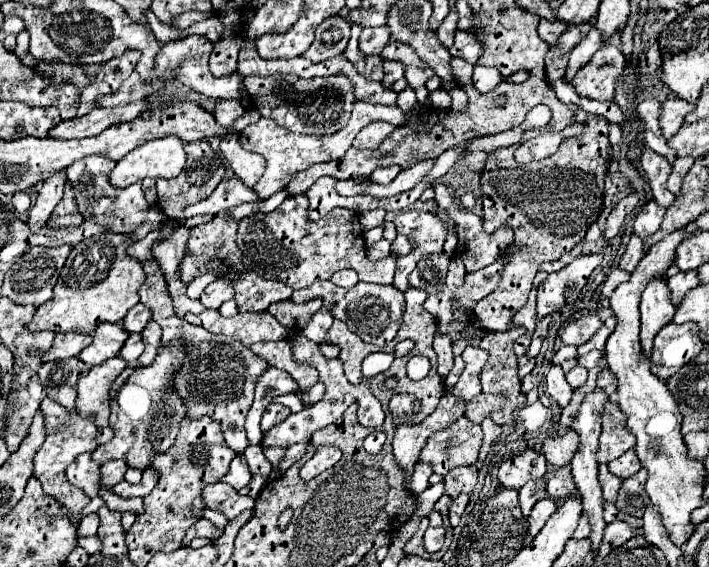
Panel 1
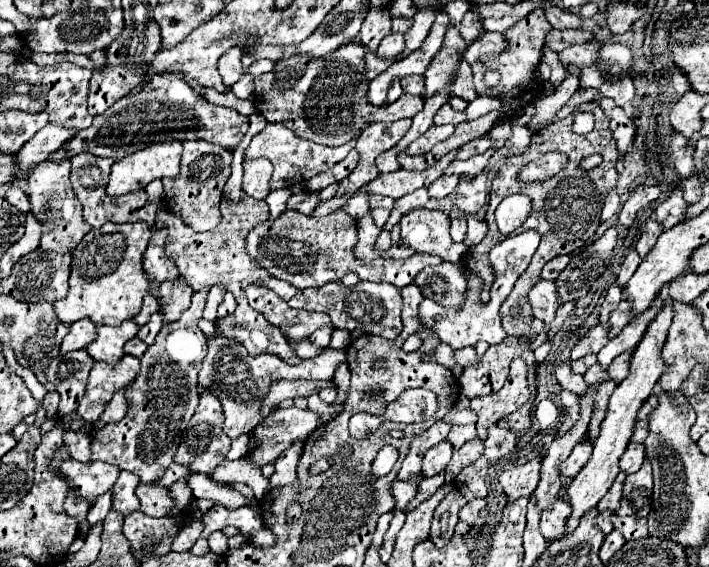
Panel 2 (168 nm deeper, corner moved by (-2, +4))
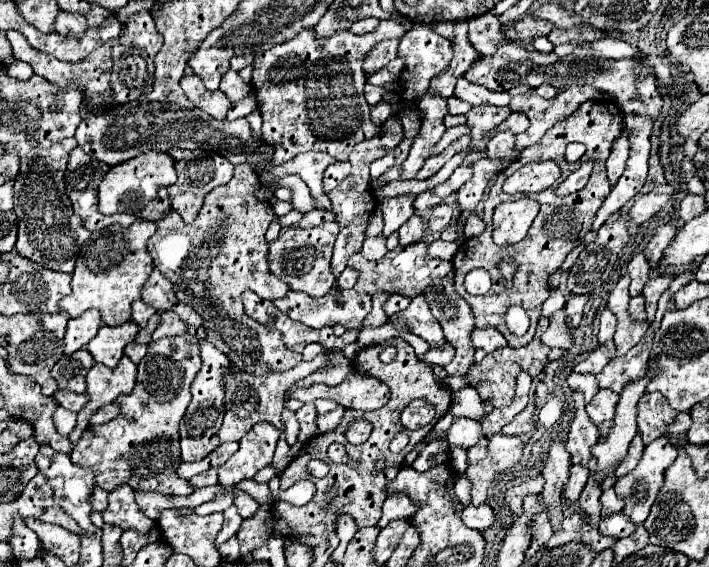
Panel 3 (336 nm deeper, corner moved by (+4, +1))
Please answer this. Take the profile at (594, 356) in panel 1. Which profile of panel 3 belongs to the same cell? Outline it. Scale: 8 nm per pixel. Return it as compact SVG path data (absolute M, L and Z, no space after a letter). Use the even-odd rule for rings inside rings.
M572 372L572 374L568 376L568 384L570 384L570 388L576 388L576 390L584 392L586 402L598 392L598 382L596 382L596 378L594 378L592 374L578 374L578 372Z

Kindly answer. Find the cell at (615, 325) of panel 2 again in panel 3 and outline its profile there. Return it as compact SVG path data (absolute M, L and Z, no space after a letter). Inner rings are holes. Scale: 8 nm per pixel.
M634 296L630 298L630 306L628 306L628 314L636 320L644 320L646 312L644 312L644 298L642 296Z

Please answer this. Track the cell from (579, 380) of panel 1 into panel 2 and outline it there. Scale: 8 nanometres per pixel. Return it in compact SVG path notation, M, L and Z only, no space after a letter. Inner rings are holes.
M596 363L594 367L590 367L590 369L586 371L584 379L588 381L588 385L594 385L594 383L604 383L604 381L608 381L610 375L608 375L606 369L602 369L602 367Z

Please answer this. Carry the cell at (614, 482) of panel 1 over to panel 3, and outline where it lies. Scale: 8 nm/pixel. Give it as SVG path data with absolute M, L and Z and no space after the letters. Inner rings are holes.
M614 488L602 490L600 502L602 502L602 516L608 516L608 514L614 514L614 512L620 512L620 510L624 508L624 502L614 494Z

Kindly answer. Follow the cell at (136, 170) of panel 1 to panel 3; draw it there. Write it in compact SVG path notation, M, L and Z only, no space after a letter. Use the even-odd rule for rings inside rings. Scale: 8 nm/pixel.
M146 152L142 156L136 156L134 160L126 160L118 166L112 166L104 180L98 186L98 210L102 214L116 214L116 212L128 212L128 214L140 214L140 210L156 198L160 186L170 186L176 180L174 160L170 160L170 154L166 152Z

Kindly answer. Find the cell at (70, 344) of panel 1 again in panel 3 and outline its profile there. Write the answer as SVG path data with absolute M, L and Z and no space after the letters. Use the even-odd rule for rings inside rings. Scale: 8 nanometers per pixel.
M88 310L78 318L70 318L68 330L64 336L64 354L70 356L72 352L84 348L94 338L100 326L102 326L102 320L98 310Z

